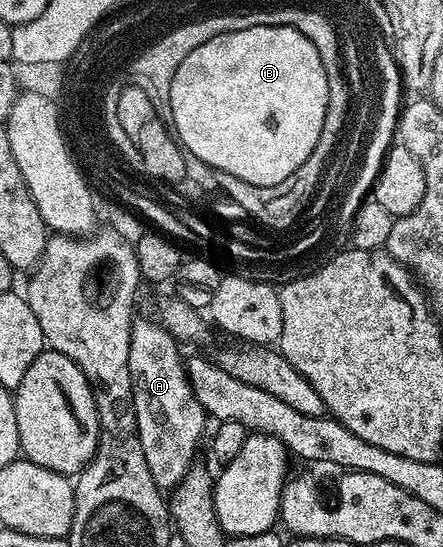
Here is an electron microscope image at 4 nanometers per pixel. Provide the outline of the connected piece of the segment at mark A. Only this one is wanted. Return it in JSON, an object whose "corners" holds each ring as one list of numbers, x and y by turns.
{"corners":[[137,316,132,322,132,334,130,335,130,375,132,376,132,390,134,391,134,415,138,419,138,439,142,439,142,455,146,455,146,467,150,467,150,475,154,475,154,483,162,491,171,491,179,485,180,481,193,468,196,457,196,448,200,445,200,440,205,440,206,429,204,433,204,421,206,422,206,414,204,408,198,403,198,399,192,390,192,384,188,378,185,358,180,358,181,346,175,337,170,335,170,331,160,324,159,320,152,319,147,321,146,318]]}

